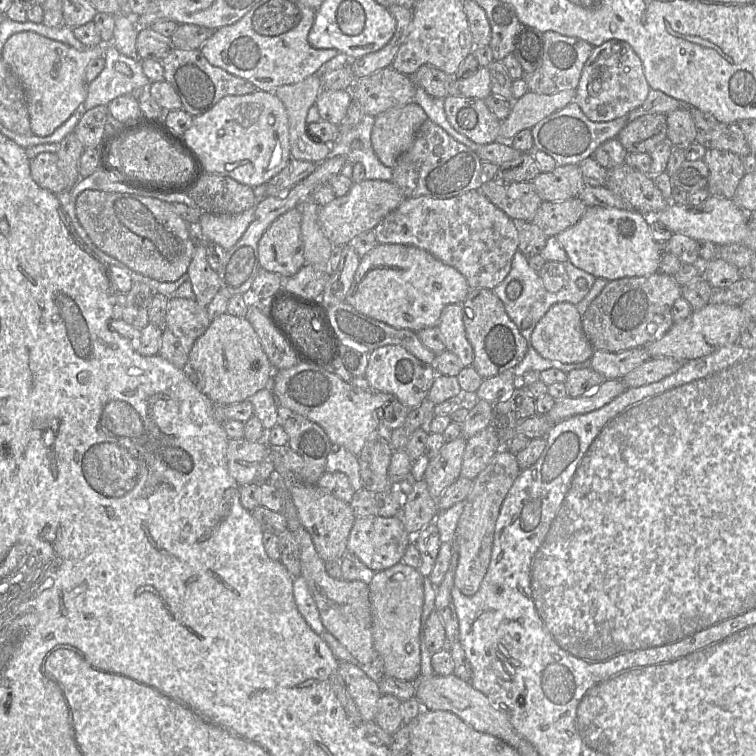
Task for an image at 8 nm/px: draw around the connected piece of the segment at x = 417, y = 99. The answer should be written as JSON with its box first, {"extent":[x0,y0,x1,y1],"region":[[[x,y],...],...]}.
{"extent":[414,84,482,154],"region":[[[415,84],[414,102],[417,103],[426,113],[427,118],[443,128],[451,137],[457,142],[464,144],[469,149],[477,154],[477,151],[482,145],[477,144],[467,138],[466,136],[458,133],[448,122],[444,111],[443,99],[434,98],[427,94],[425,90],[419,85]]]}

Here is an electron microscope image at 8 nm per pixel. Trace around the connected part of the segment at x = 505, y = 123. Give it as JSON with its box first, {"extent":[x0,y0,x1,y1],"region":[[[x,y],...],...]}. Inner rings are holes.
{"extent":[499,90,575,142],"region":[[[563,90],[546,95],[527,91],[512,101],[510,114],[501,121],[499,139],[509,142],[523,129],[531,129],[552,113],[574,101],[575,90]]]}

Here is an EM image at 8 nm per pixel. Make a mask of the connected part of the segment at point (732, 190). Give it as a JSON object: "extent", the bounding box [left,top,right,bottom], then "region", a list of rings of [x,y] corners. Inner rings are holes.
{"extent":[703,149,749,199],"region":[[[707,149],[703,160],[709,169],[709,193],[733,199],[740,181],[749,169],[745,159],[727,150]]]}

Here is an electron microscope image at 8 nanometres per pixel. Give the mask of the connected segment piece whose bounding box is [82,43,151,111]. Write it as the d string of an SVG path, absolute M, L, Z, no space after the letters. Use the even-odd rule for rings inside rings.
M104 44L105 67L102 72L87 84L87 97L82 104L83 111L88 111L96 106L105 105L115 98L130 94L138 88L146 88L150 81L144 74L141 61L121 54L114 45ZM117 62L125 63L131 70L132 76L128 77L115 69Z

